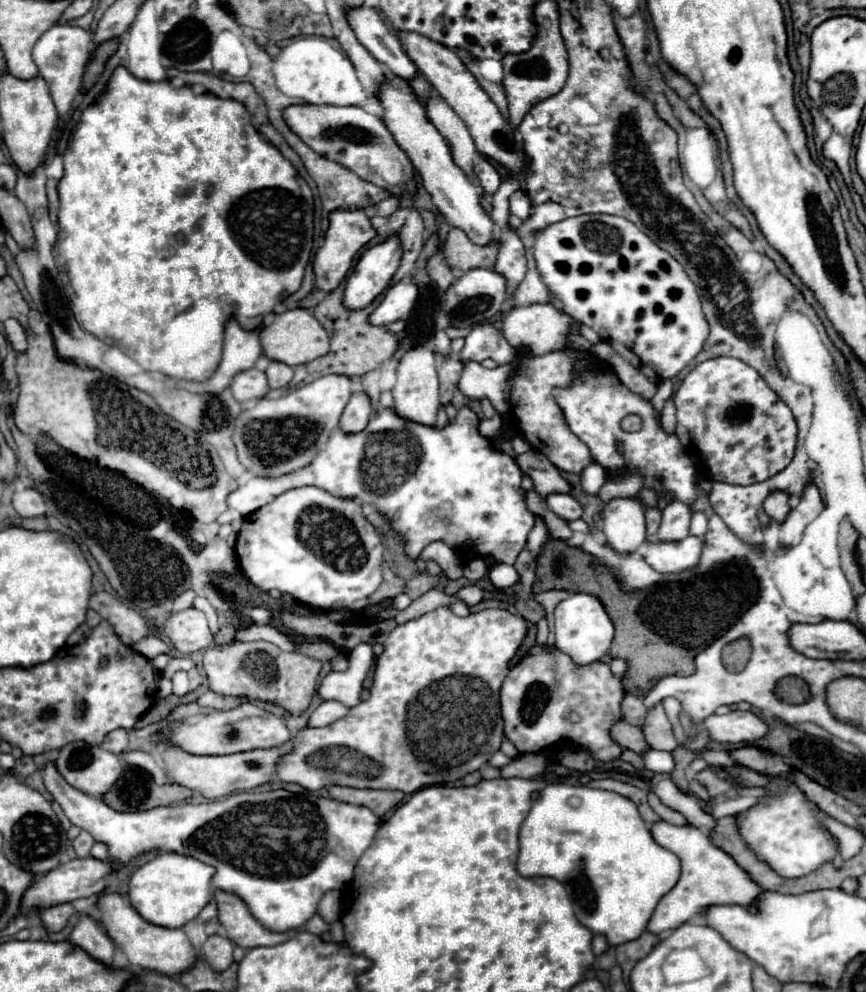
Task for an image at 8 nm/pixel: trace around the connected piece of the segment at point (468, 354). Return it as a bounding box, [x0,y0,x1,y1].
[459,325,515,365]

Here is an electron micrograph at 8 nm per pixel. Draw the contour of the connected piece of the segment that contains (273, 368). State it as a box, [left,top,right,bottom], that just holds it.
[265,361,293,389]

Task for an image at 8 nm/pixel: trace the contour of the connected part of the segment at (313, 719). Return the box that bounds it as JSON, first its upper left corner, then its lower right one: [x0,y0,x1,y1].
[307,701,347,727]

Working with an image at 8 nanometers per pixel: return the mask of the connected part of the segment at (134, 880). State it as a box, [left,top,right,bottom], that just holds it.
[129,853,215,927]

